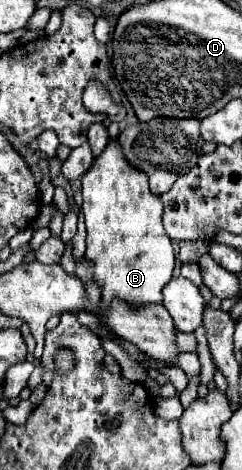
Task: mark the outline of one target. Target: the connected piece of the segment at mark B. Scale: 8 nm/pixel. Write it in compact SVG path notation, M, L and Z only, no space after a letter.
M110 138L106 150L82 176L82 196L88 230L84 256L94 262L94 280L102 286L102 300L120 296L134 306L162 302L162 288L174 270L172 242L162 226L162 200L150 190L148 176L124 158L118 138Z

